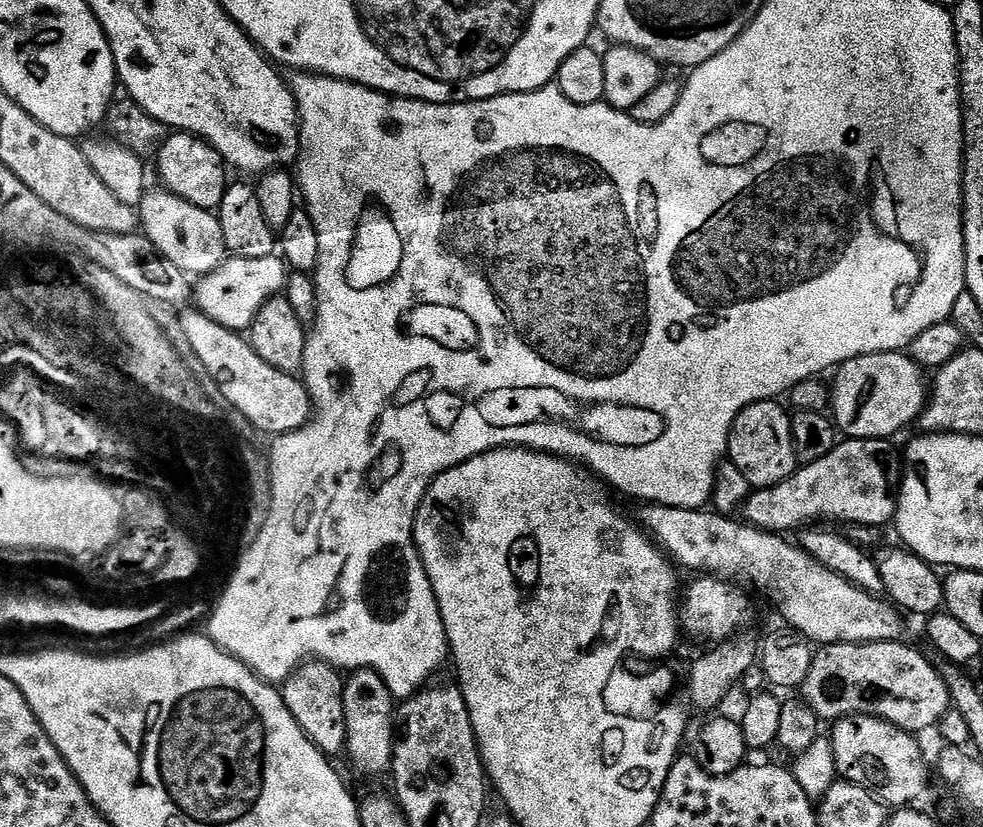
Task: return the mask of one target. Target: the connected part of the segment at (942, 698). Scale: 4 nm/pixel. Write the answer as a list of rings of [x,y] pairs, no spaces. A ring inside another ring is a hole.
[[[876,640],[873,644],[834,644],[824,646],[812,657],[808,677],[804,680],[805,689],[812,688],[806,695],[807,703],[817,710],[823,710],[831,702],[832,696],[844,695],[849,709],[860,710],[864,700],[868,703],[867,711],[881,720],[889,720],[903,732],[920,734],[923,728],[939,725],[940,721],[950,711],[948,687],[942,678],[940,668],[932,665],[916,648],[911,648],[905,642],[895,640]]]

